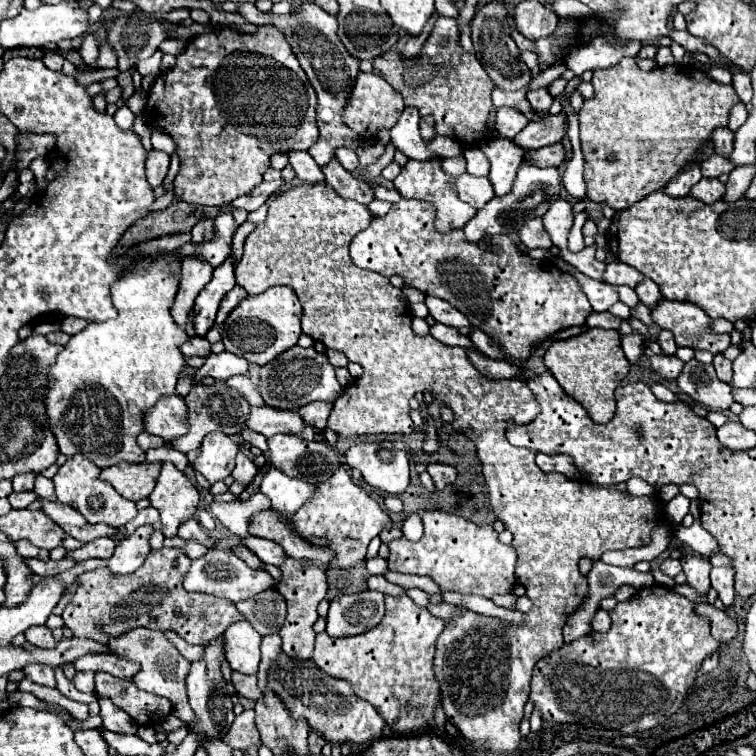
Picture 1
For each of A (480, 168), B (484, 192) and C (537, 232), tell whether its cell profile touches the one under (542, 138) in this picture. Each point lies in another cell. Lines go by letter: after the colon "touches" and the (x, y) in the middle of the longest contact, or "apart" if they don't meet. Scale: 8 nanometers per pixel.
A: apart
B: apart
C: apart

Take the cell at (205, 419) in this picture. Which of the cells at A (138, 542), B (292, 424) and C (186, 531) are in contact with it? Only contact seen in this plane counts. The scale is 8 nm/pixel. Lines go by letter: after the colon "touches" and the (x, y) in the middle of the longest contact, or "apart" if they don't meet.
A: apart
B: touches (246, 418)
C: apart

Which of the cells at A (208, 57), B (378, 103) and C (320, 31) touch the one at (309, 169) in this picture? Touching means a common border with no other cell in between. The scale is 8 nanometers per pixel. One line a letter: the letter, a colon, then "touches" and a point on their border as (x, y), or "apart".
A: touches (298, 150)
B: apart
C: touches (314, 159)

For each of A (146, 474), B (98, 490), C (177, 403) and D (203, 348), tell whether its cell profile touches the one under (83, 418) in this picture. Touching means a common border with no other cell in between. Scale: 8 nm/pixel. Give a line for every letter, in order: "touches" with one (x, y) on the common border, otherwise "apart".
A: touches (124, 461)
B: touches (86, 459)
C: touches (151, 405)
D: touches (180, 350)

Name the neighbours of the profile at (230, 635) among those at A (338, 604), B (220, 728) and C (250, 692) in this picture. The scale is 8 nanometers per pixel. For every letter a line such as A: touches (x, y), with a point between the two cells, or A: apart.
A: apart
B: touches (224, 647)
C: touches (244, 673)

